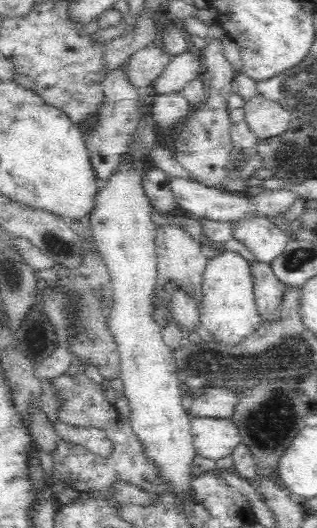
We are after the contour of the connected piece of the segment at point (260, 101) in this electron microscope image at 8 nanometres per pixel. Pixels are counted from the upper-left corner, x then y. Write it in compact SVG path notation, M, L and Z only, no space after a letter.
M258 94L246 100L245 121L259 139L274 138L289 131L291 112L280 103Z

